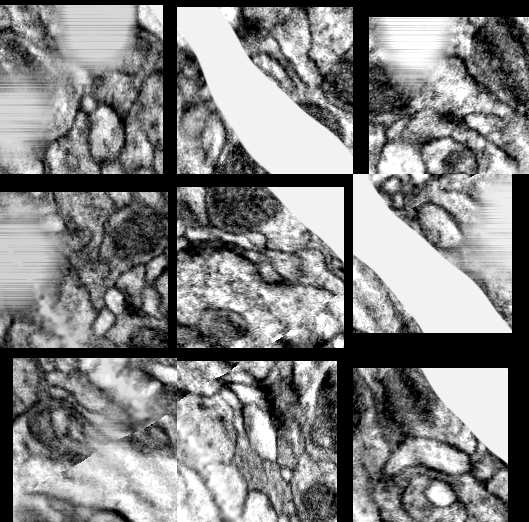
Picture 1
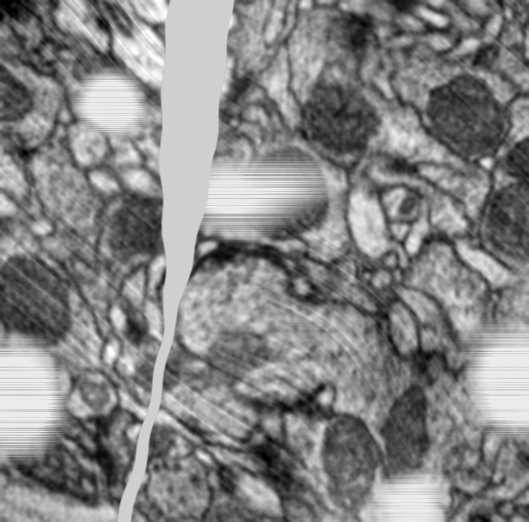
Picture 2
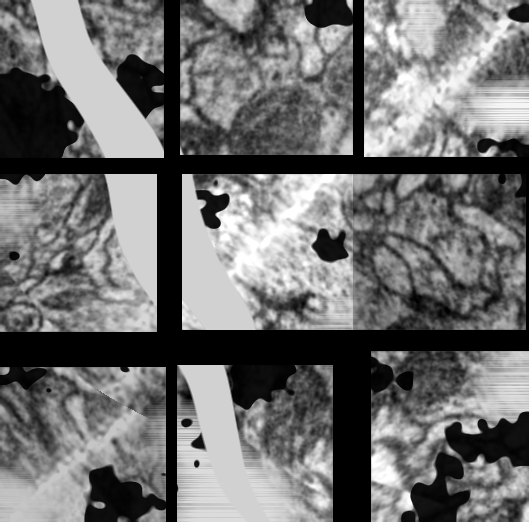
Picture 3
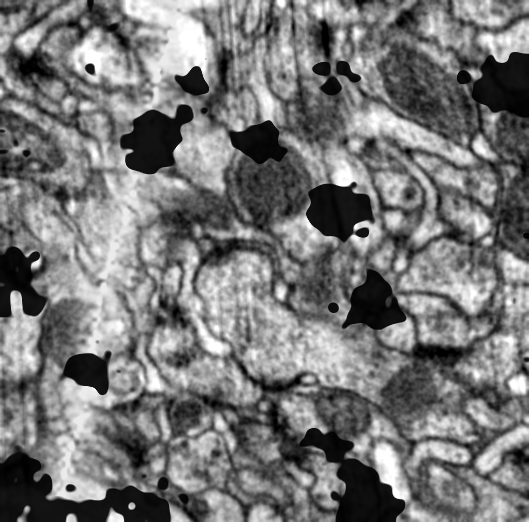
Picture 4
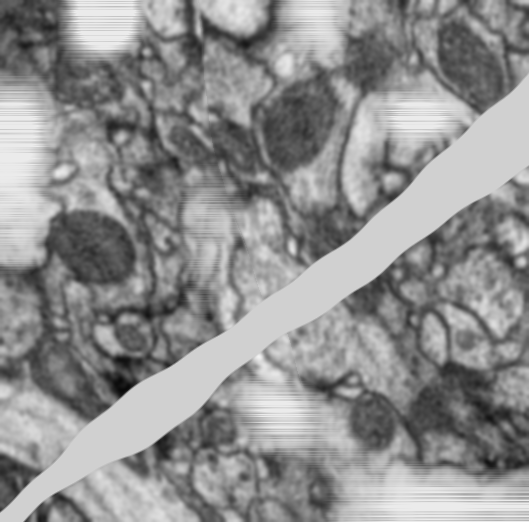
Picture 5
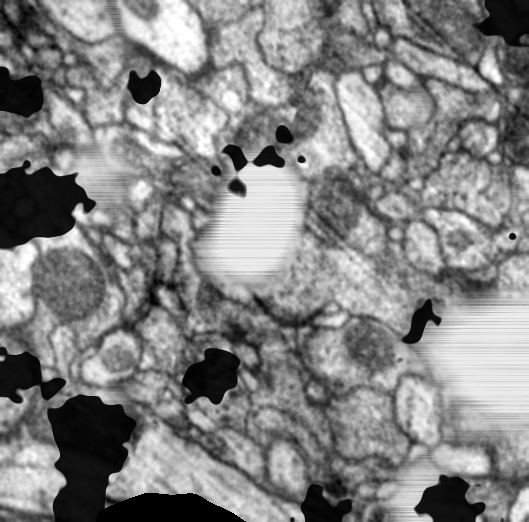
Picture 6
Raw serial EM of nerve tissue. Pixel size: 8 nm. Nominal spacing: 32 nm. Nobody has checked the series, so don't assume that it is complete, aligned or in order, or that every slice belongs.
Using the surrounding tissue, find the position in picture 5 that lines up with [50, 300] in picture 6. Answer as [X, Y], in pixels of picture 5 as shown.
[66, 254]

